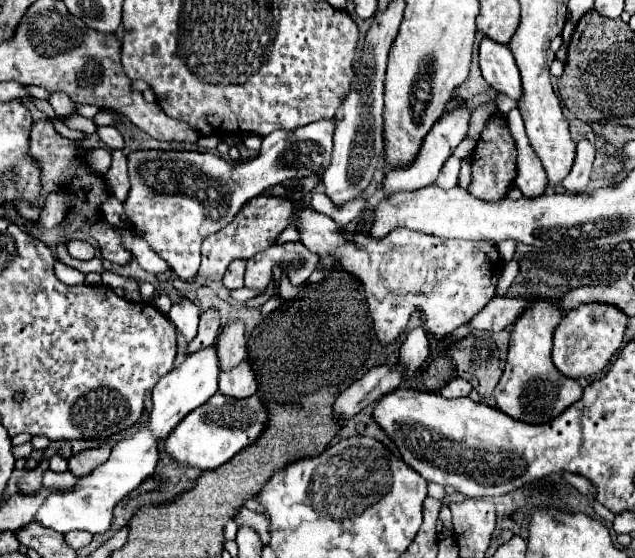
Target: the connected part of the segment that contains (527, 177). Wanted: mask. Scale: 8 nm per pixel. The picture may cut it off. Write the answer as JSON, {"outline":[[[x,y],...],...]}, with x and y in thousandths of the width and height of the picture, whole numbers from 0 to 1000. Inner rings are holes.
{"outline":[[[814,195],[798,203],[798,220],[802,220],[802,231],[811,242],[811,256],[814,256],[814,321],[811,321],[811,332],[820,339],[824,353],[843,357],[843,353],[855,349],[858,339],[865,335],[861,310],[858,310],[855,296],[849,292],[849,281],[843,278],[839,263],[833,260],[833,249],[830,249],[827,228],[824,228],[824,213],[820,213]]]}

